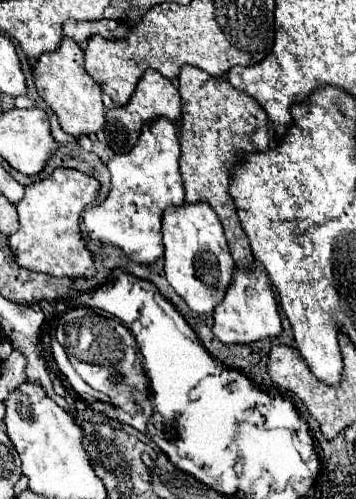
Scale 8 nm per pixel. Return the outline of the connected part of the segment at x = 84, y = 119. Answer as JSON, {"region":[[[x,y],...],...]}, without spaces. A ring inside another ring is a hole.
{"region":[[[63,39],[61,47],[55,53],[43,53],[33,67],[33,77],[39,95],[55,111],[61,129],[75,139],[83,135],[95,135],[105,127],[105,107],[101,99],[101,87],[87,75],[83,67],[83,49],[71,41]]]}

